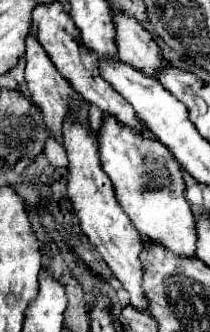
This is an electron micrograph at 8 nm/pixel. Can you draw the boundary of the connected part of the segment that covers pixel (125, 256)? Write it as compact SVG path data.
M83 104L75 106L75 122L65 124L61 144L67 150L69 158L69 198L73 210L81 222L81 230L89 238L89 242L97 248L97 252L105 258L107 266L115 274L115 278L123 284L123 288L131 294L131 306L149 312L149 298L143 292L143 262L141 252L145 250L147 238L143 238L135 226L129 222L129 216L121 210L119 202L115 202L113 184L109 184L107 174L99 164L99 144L95 134L89 130L87 124L87 108Z

